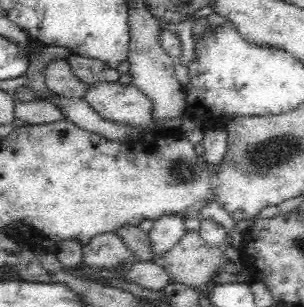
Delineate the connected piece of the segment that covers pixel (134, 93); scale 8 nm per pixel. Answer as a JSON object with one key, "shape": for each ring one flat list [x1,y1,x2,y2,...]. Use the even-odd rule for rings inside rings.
{"shape":[[100,81,88,84,86,93,81,97,106,120,130,126,153,126,152,102,132,83]]}

